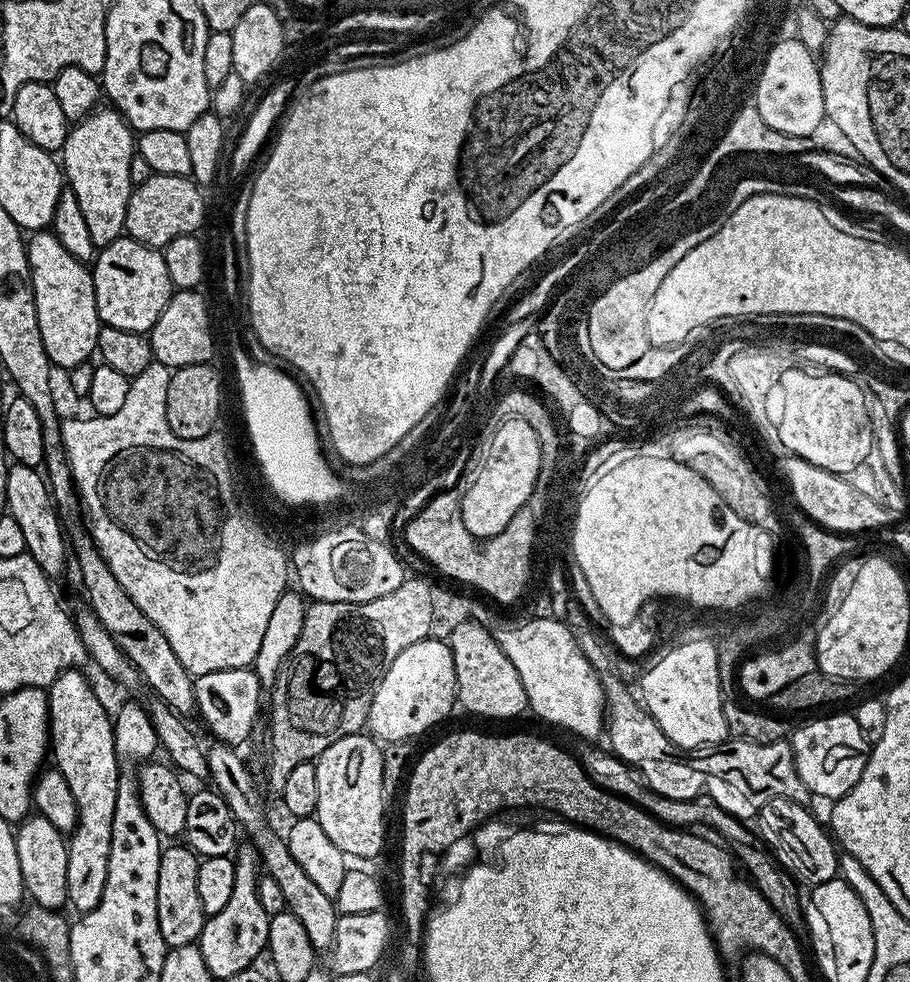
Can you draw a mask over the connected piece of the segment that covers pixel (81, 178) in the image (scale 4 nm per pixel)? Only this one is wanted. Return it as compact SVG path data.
M104 107L73 123L62 149L62 171L67 187L74 198L78 198L78 206L82 206L82 215L90 229L90 238L94 238L98 246L125 235L126 206L134 187L132 156L134 160L137 155L137 137L128 121L111 107Z

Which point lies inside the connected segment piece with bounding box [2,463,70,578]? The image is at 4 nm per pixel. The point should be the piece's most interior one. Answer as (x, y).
(30, 503)

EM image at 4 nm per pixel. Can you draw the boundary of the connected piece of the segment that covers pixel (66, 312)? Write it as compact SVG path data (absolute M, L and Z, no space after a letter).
M41 230L27 237L28 265L32 271L34 302L38 310L38 330L42 330L42 346L57 369L71 370L87 364L96 352L101 330L100 315L96 309L94 282L89 265L74 258L55 232Z

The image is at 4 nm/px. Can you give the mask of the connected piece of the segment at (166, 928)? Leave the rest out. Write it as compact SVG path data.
M180 842L163 849L158 862L158 930L168 948L181 948L187 944L196 944L205 922L202 900L198 898L198 866L200 860L191 848Z

